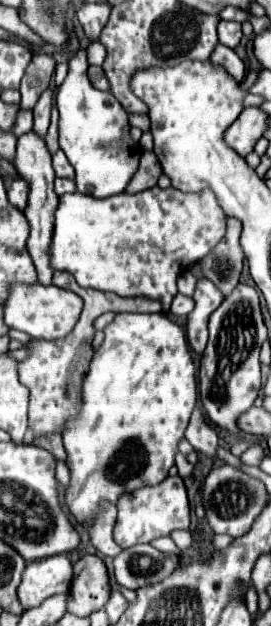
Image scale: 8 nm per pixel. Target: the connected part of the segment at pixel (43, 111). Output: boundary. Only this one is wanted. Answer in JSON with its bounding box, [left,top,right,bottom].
[33,90,53,136]

